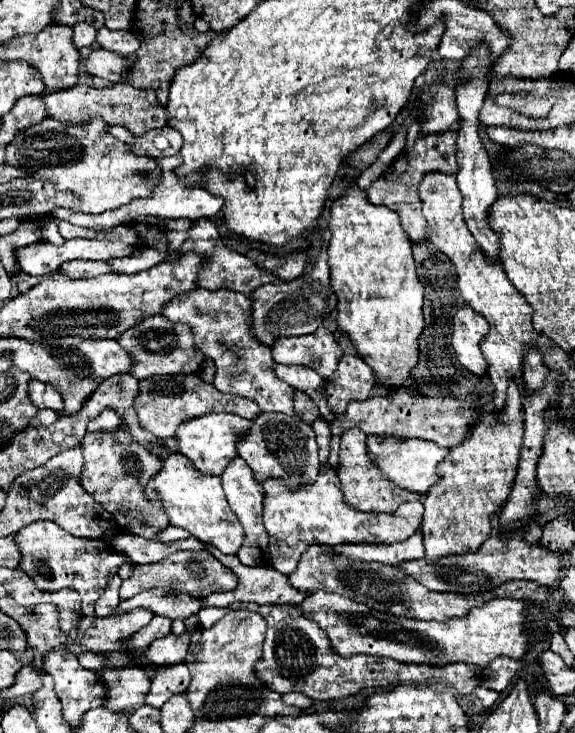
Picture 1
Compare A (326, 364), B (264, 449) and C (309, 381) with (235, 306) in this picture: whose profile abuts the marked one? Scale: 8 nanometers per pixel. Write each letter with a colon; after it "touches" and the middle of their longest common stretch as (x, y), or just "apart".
A: touches (271, 355)
B: touches (278, 411)
C: touches (280, 378)

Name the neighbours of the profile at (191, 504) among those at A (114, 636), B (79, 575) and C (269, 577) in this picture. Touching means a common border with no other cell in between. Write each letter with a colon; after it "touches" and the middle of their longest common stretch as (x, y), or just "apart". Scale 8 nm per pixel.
A: apart
B: apart
C: touches (221, 551)

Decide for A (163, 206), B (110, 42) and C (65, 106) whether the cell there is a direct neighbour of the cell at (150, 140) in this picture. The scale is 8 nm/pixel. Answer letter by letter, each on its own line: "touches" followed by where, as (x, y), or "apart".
A: touches (166, 156)
B: apart
C: touches (133, 131)

